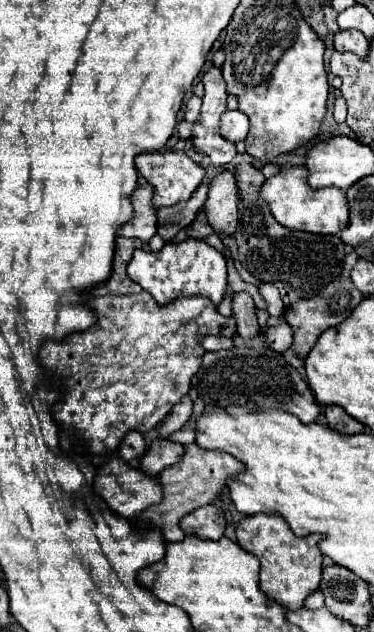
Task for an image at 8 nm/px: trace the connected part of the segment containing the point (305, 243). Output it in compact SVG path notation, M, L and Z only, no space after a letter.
M238 163L234 177L240 195L240 221L234 239L238 243L238 261L242 267L246 267L256 279L274 283L284 303L296 303L306 295L314 295L314 291L320 291L340 277L344 263L344 259L338 259L338 243L342 243L340 237L302 233L280 227L272 217L266 201L260 197L260 187L266 177L252 163Z

